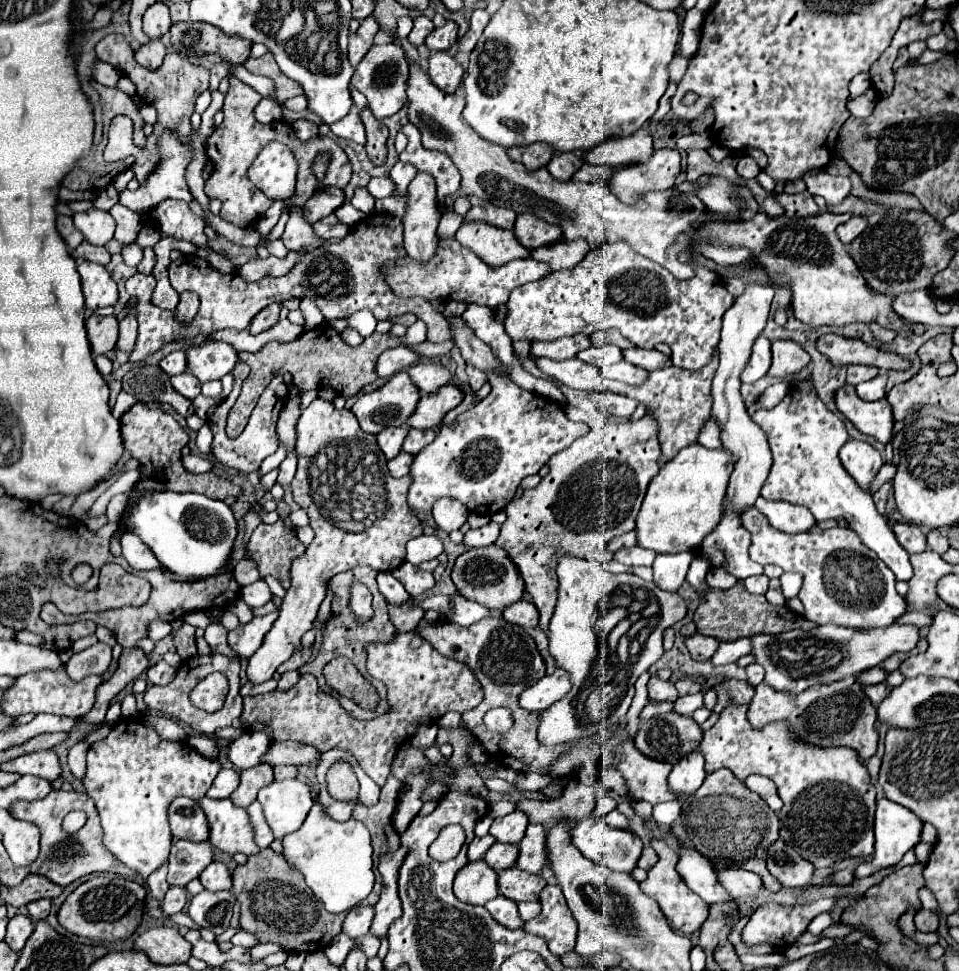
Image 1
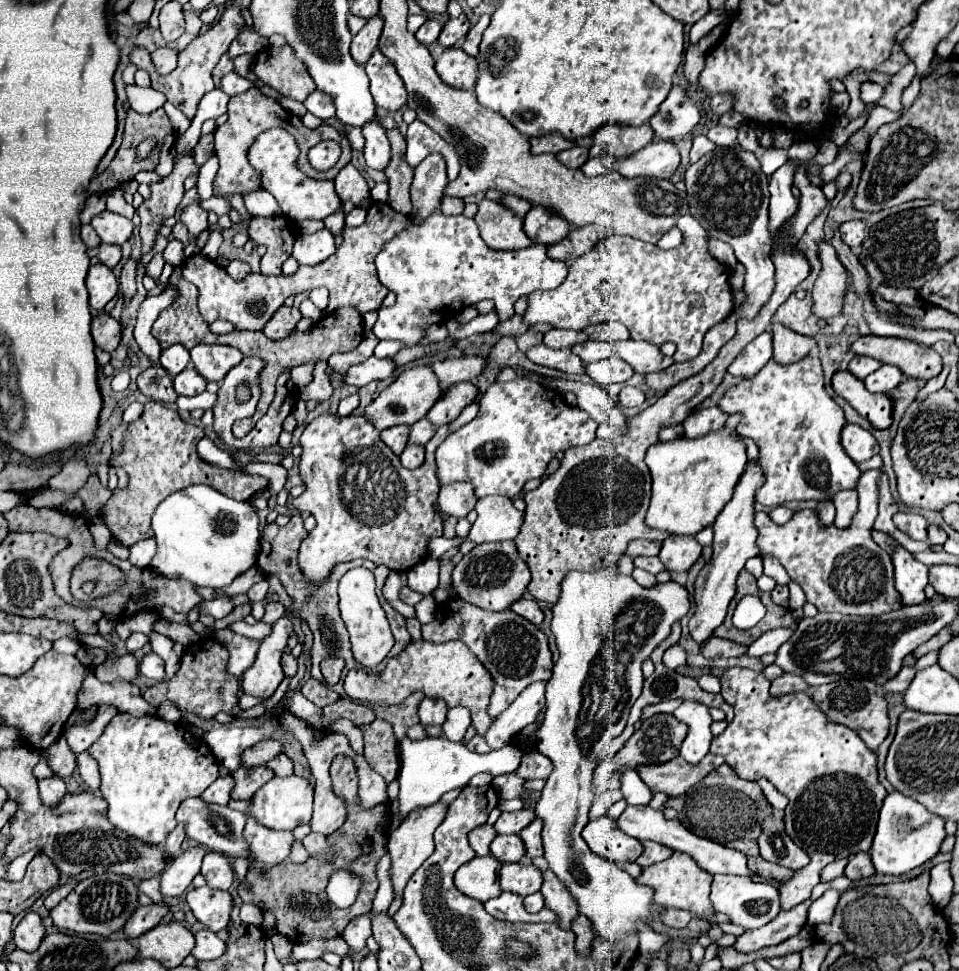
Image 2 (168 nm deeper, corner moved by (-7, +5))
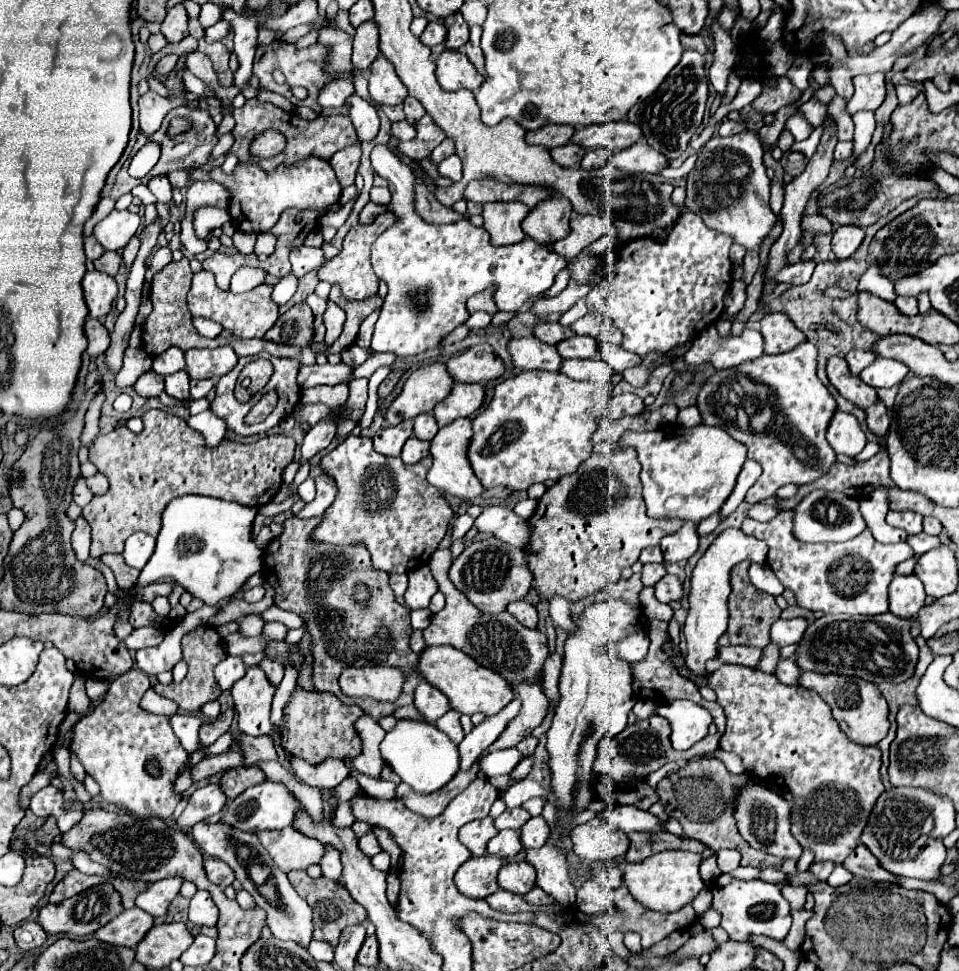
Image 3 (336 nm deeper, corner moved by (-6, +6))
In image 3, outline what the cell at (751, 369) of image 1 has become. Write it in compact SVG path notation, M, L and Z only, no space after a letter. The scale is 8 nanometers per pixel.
M713 325L703 329L703 333L693 341L687 351L687 365L701 365L705 361L713 363L717 369L729 369L763 355L763 335L755 327L747 327L739 337L719 337Z

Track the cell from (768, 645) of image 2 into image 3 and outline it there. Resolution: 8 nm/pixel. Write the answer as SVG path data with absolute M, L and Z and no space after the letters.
M803 617L787 619L787 621L781 619L771 627L771 643L779 645L779 647L799 643L799 639L805 633L805 629L807 629L807 621Z

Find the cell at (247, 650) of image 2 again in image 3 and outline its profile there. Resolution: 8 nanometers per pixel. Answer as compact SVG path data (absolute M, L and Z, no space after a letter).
M227 655L227 659L215 667L215 679L219 681L219 687L223 691L233 687L233 683L239 681L243 675L245 675L245 663L241 657Z

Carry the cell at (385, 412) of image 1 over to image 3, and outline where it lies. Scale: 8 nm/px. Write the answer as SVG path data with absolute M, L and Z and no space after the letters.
M429 363L415 369L405 381L401 393L385 409L387 425L397 425L403 419L413 419L419 413L431 413L435 403L443 401L451 391L453 379L443 363Z

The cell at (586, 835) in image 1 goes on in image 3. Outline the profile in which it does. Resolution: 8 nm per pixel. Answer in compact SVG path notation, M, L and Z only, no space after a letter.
M599 815L583 825L577 825L571 833L571 839L579 857L599 863L625 857L631 843L621 829L617 829L609 821L603 821L603 817Z

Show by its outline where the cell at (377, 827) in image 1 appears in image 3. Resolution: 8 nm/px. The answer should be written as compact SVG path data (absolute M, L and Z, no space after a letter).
M289 871L287 873L291 885L295 887L295 891L311 905L313 909L313 921L315 921L315 933L313 933L313 939L319 939L319 941L327 941L331 943L333 947L337 945L339 941L339 935L341 931L347 927L347 925L357 925L357 923L363 923L367 919L367 911L357 903L353 901L353 897L347 893L345 885L339 883L339 881L331 881L327 877L317 877L317 879L311 879L307 873L303 871Z

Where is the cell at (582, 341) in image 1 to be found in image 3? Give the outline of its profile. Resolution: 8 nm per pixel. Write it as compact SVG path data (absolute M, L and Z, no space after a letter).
M543 323L535 327L535 337L547 345L557 345L559 341L571 339L571 327L561 327L559 323Z

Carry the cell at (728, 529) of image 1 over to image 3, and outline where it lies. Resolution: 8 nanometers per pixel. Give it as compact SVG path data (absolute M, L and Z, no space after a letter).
M751 563L749 567L749 577L751 577L751 583L761 589L761 591L767 591L771 593L773 597L781 595L783 593L783 585L779 583L779 579L775 577L775 573L771 573L771 569L767 569L765 563Z

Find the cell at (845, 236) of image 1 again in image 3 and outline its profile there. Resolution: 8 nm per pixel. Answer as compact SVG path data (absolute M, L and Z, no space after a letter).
M841 225L841 227L837 227L835 233L833 233L833 243L831 243L833 251L835 251L835 257L837 259L851 257L857 251L857 247L861 245L863 237L865 237L865 233L857 225L845 225L845 227Z

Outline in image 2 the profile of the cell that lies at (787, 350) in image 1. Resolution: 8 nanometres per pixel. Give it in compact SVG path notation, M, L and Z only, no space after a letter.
M772 324L772 342L774 342L774 360L778 364L792 364L800 358L816 352L816 340L802 336L784 324Z

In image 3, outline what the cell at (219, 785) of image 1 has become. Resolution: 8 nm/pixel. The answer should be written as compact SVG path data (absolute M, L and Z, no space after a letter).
M209 783L205 787L195 789L189 795L187 809L177 819L177 827L179 829L191 829L195 823L219 813L223 809L225 801L227 801L227 797L217 783Z

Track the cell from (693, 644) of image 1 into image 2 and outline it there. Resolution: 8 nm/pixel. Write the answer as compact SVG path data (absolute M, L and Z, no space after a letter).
M712 636L702 646L704 658L736 658L736 656L744 656L746 650L748 650L746 646L740 646L736 642L728 642L728 640L720 640L716 636Z

